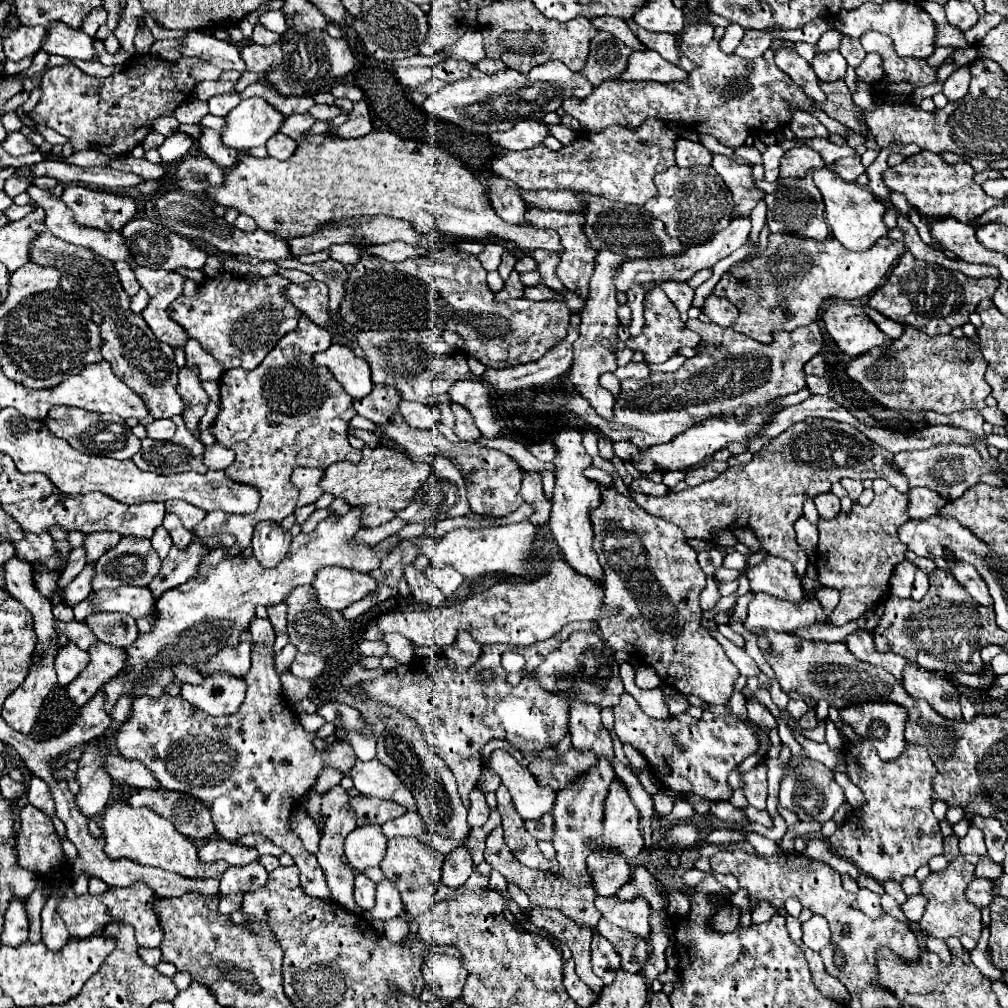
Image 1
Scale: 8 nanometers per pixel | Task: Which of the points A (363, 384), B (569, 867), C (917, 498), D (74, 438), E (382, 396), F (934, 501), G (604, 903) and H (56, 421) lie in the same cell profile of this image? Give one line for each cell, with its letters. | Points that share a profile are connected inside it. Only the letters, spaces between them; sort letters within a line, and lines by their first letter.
A
B
C F
D H
E
G

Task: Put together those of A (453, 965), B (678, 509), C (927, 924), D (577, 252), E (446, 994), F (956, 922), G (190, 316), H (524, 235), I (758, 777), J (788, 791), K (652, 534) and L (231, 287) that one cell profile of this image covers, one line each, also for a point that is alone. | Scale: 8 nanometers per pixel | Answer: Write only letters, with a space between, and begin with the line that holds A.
A E
B
C F
D
G L
H
I
J
K

